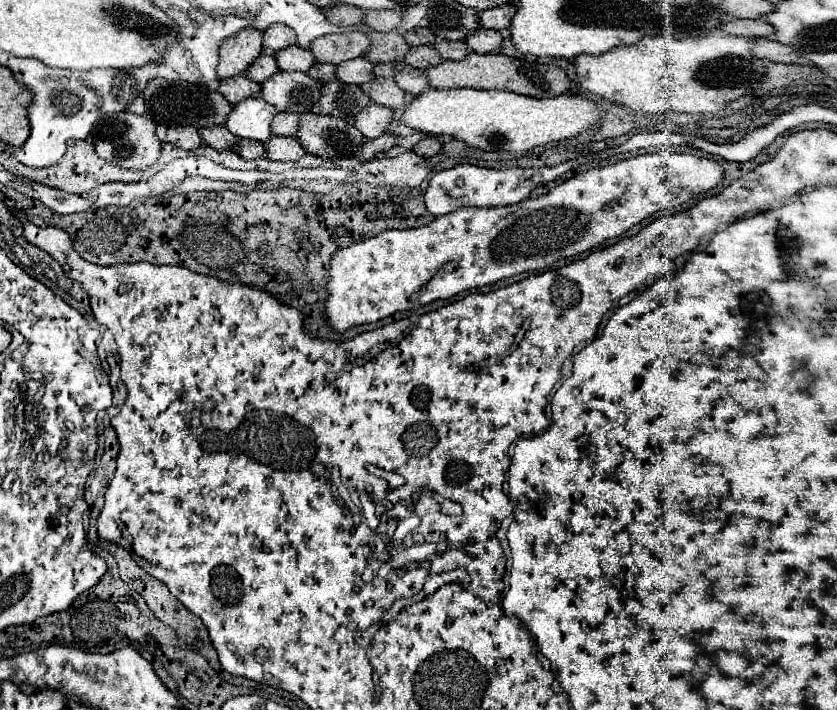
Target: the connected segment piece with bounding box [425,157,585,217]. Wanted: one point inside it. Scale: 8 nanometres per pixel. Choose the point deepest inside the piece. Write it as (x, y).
(463, 185)

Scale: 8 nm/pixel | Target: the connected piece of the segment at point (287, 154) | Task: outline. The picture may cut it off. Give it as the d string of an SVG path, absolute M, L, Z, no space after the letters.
M273 135L267 143L267 159L273 161L297 161L305 155L305 149L301 143L297 143L295 137L277 137Z

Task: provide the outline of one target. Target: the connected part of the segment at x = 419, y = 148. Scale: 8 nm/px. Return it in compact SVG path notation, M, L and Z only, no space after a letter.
M423 137L423 139L413 147L413 151L419 153L419 155L423 155L423 157L437 155L439 149L441 149L441 143L439 143L437 137Z

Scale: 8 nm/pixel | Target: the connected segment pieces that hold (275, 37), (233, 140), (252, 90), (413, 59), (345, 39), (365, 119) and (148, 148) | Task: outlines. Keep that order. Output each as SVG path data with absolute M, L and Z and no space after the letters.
M271 25L263 33L263 45L267 51L281 51L281 49L291 47L295 43L297 43L295 31L291 31L291 27L287 29L285 25Z
M217 125L217 127L207 127L207 129L201 129L199 131L203 141L217 149L217 151L225 151L225 149L235 149L237 143L239 143L239 137L235 137L233 133L229 133L223 125Z
M237 75L231 79L223 79L219 85L219 93L223 93L225 99L231 101L231 105L237 105L239 101L249 97L261 97L261 85L247 79L247 75Z
M421 45L421 47L411 47L411 51L405 55L405 61L415 67L415 69L429 69L433 65L439 65L443 59L431 45Z
M353 31L353 33L341 33L341 35L325 35L311 43L311 51L319 63L331 63L339 65L349 59L363 57L369 49L371 41L367 33Z
M369 105L355 117L355 127L367 137L367 139L377 139L383 135L391 123L393 111L383 107L383 105Z
M115 113L115 115L105 115L103 119L97 121L93 133L93 145L95 151L101 159L119 165L121 169L147 169L151 167L161 153L161 141L155 135L155 123L147 119L145 115L135 115L135 113Z

